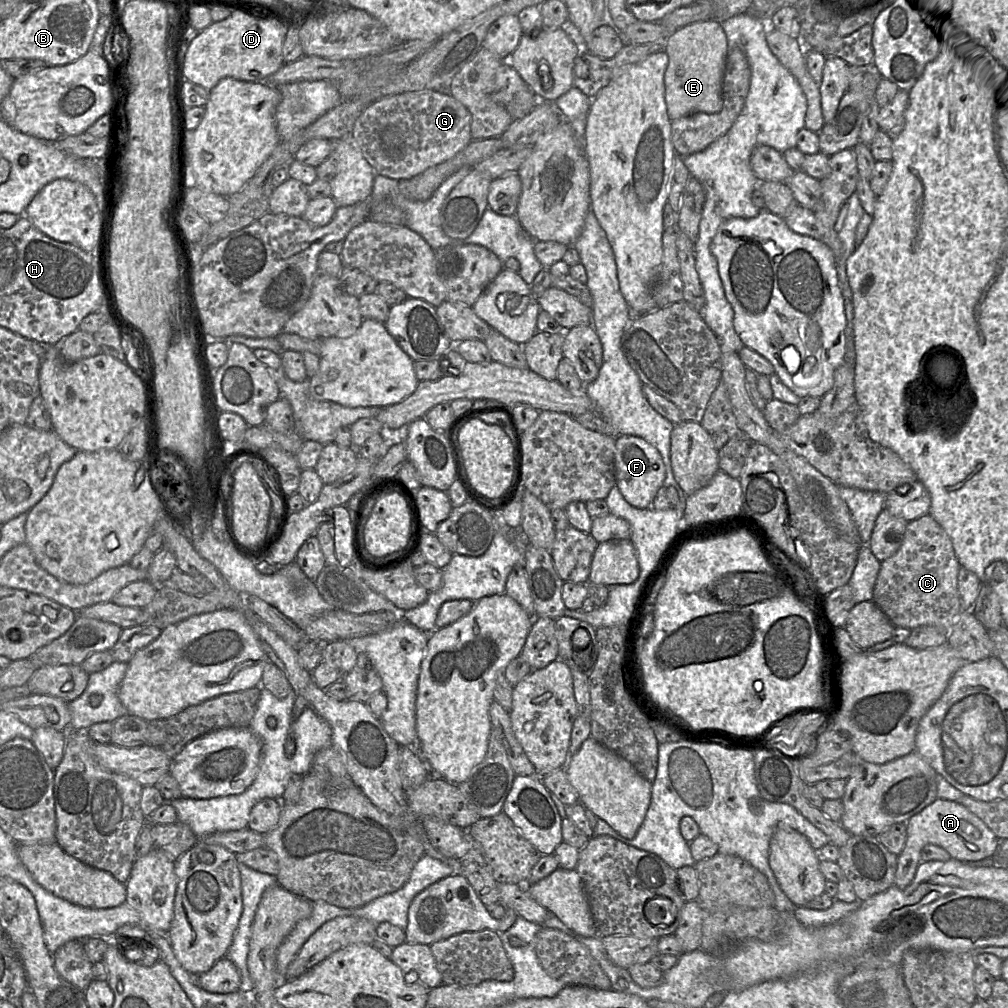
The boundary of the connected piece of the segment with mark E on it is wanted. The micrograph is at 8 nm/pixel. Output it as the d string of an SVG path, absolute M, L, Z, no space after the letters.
M698 21L677 29L666 39L668 65L664 73L665 103L671 120L702 112L714 114L723 106L722 83L728 42L721 22Z

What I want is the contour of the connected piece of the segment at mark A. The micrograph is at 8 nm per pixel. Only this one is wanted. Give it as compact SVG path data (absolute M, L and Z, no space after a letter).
M937 798L907 822L907 838L902 852L898 855L894 884L905 888L915 876L921 863L921 851L927 844L935 844L945 849L953 859L976 862L996 854L1000 839L974 813L958 801Z

